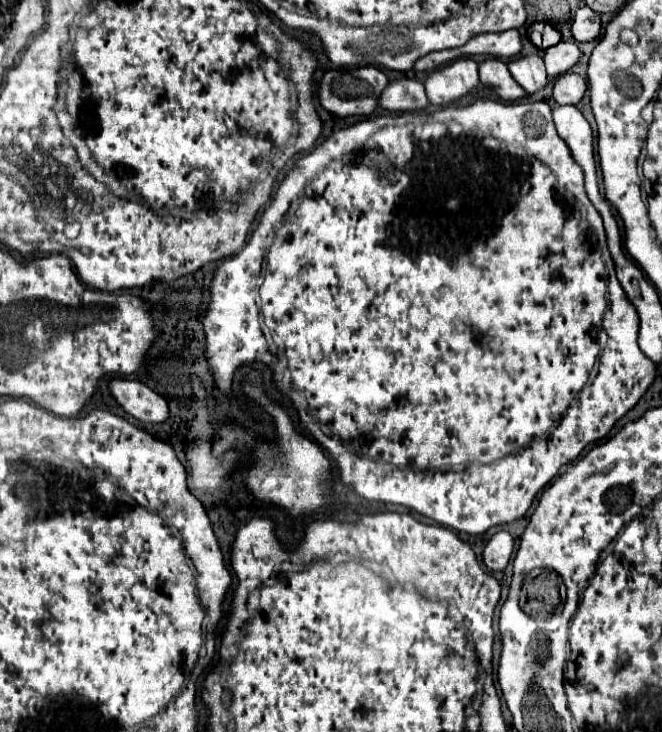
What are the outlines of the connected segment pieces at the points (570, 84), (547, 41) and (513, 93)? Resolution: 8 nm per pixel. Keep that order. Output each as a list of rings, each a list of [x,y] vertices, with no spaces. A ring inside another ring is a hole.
[[[573,72],[561,74],[553,88],[553,98],[557,104],[577,104],[587,92],[587,82]]]
[[[543,24],[543,26],[539,26],[539,30],[541,30],[541,34],[543,34],[543,42],[541,42],[541,48],[543,48],[543,50],[547,50],[547,48],[559,44],[561,34],[559,34],[559,30],[557,30],[555,26]]]
[[[487,58],[485,62],[481,62],[479,76],[481,76],[483,86],[491,88],[505,102],[515,102],[525,96],[523,88],[511,76],[507,64],[501,62],[499,58]]]

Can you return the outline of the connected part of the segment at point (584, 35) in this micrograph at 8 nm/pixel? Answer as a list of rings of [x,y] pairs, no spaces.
[[[583,6],[575,12],[571,32],[577,42],[593,42],[601,34],[601,18],[589,6]]]

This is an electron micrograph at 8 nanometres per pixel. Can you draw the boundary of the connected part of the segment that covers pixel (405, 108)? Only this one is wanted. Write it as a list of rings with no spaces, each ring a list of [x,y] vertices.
[[[393,80],[379,96],[379,108],[387,112],[421,112],[427,110],[431,102],[427,100],[425,88],[417,80]]]

